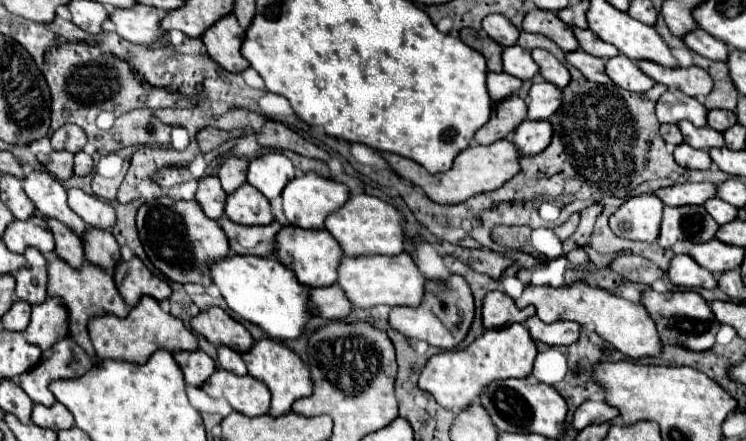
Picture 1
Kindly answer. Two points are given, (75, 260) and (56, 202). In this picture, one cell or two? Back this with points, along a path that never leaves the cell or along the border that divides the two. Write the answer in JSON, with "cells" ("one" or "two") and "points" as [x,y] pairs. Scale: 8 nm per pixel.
{"cells":"two","points":[[46,219],[60,221],[65,227],[74,231],[75,235],[82,240]]}

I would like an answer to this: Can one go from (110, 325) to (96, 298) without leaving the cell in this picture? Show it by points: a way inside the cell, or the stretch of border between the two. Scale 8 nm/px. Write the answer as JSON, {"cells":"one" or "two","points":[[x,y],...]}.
{"cells":"two","points":[[95,359],[96,351],[90,340],[88,330],[89,321],[95,317],[105,315],[116,315],[117,317],[125,318],[130,313],[130,309]]}

